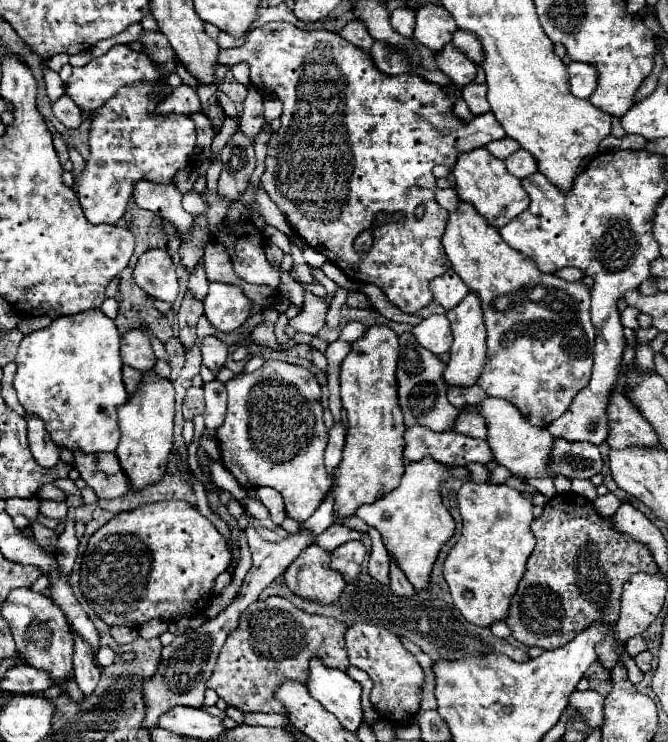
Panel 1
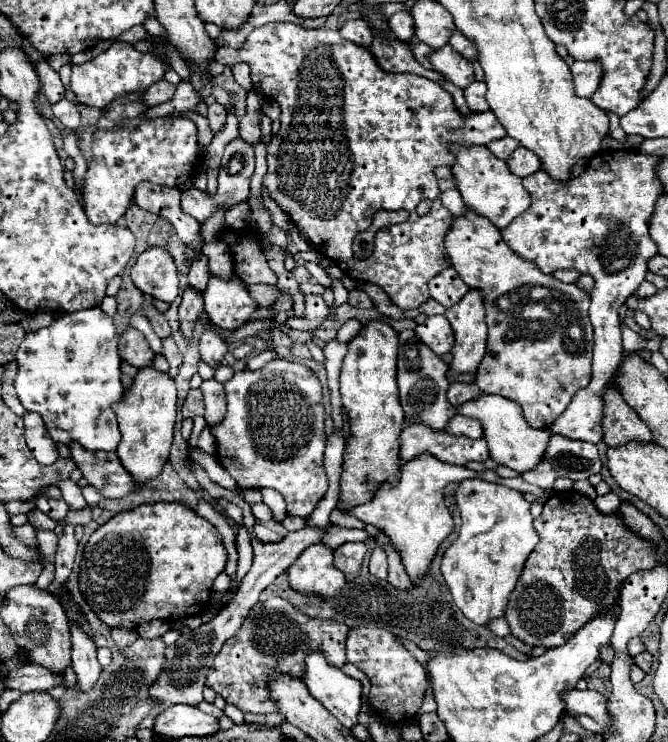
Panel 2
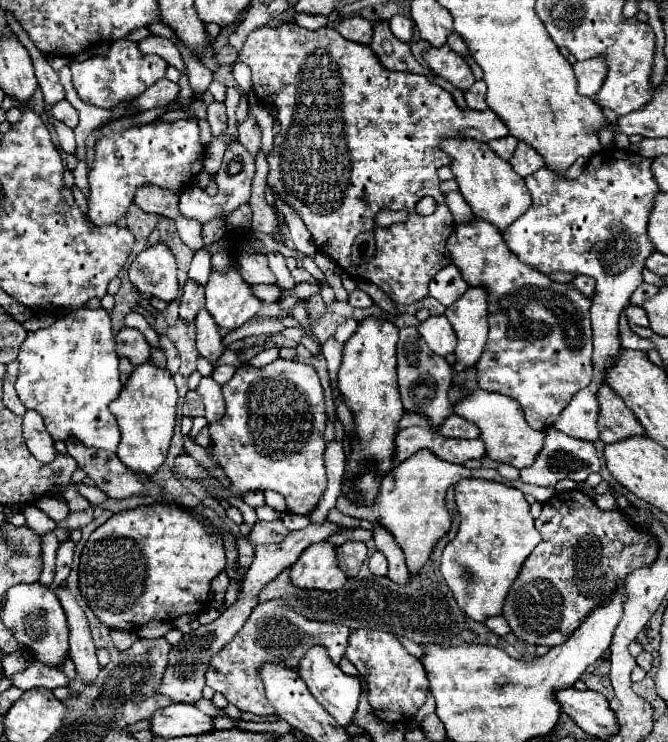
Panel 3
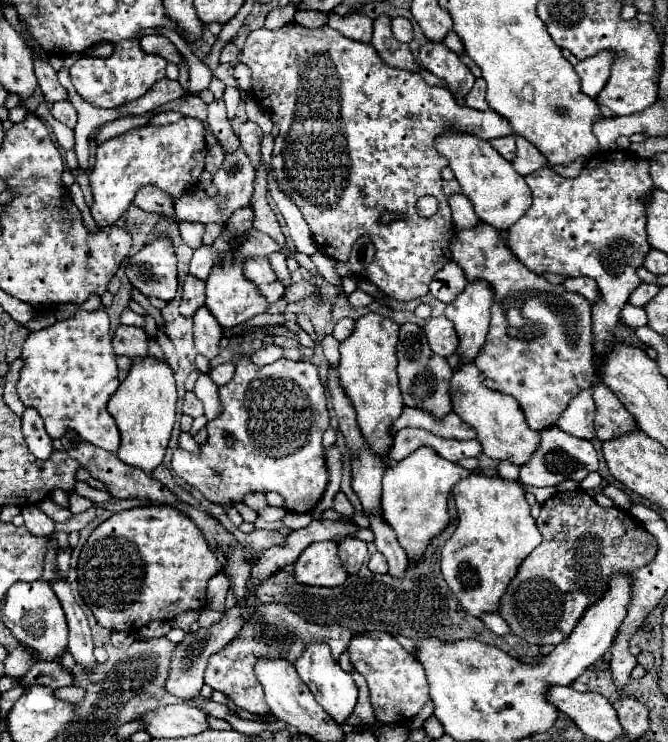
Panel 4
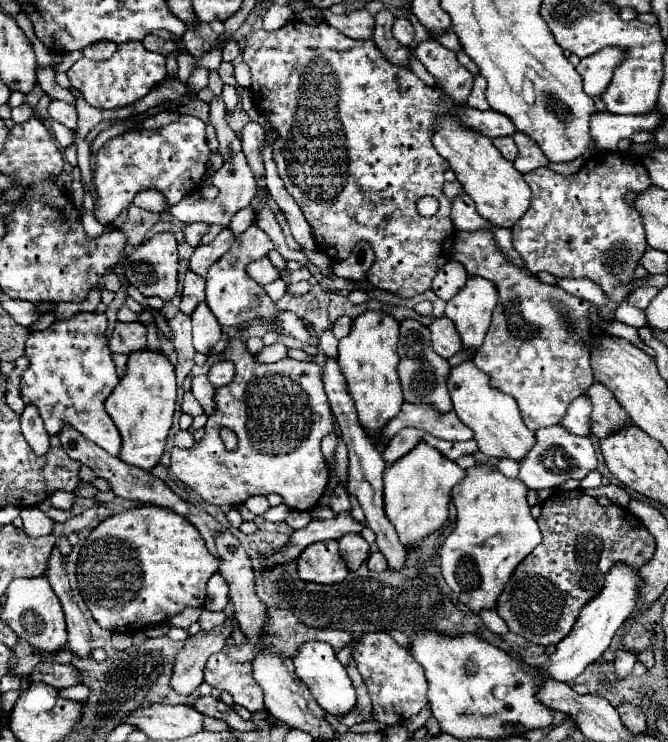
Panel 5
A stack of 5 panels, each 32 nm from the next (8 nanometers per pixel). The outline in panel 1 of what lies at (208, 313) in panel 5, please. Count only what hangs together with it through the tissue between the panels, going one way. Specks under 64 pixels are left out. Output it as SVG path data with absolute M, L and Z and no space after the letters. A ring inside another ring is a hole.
M204 336L202 344L200 344L200 350L202 350L202 362L216 374L224 366L228 346L216 336Z

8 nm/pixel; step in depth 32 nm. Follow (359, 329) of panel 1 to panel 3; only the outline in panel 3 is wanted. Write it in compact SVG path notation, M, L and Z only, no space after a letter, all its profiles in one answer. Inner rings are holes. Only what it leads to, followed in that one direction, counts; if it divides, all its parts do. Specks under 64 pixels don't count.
M347 319L340 323L335 331L335 339L340 343L345 343L354 334L358 323L354 319Z

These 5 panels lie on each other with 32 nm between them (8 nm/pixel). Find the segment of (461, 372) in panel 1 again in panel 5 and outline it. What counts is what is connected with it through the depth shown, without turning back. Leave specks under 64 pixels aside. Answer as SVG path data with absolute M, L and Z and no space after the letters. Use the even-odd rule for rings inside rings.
M470 276L464 288L448 300L446 316L456 324L464 348L476 350L482 344L496 304L498 288L480 276Z

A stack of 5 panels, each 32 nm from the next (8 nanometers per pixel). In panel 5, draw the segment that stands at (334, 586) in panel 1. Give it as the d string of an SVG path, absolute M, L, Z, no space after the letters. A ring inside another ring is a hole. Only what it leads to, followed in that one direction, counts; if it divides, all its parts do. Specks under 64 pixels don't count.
M338 540L316 542L298 556L298 574L302 580L318 584L336 584L348 576L348 566L338 550Z

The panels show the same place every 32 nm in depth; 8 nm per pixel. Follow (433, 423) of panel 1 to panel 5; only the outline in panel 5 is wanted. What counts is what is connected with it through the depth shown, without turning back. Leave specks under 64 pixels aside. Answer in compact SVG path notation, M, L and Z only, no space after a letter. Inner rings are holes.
M406 318L400 322L400 342L398 342L398 354L400 354L400 364L398 364L398 374L404 390L404 400L408 402L426 402L436 406L440 412L448 412L452 408L450 394L446 388L446 378L450 364L436 356L432 342L430 342L430 330L426 324Z

